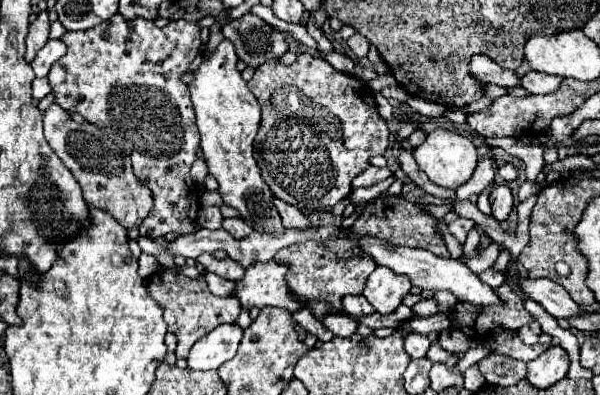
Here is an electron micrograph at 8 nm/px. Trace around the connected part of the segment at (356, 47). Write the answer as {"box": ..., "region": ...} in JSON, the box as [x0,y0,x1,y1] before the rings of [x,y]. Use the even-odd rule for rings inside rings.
{"box":[346,34,368,58],"region":[[[354,34],[354,36],[348,38],[346,42],[348,42],[350,50],[352,50],[358,58],[364,58],[364,56],[368,54],[368,40],[366,40],[362,34]]]}

